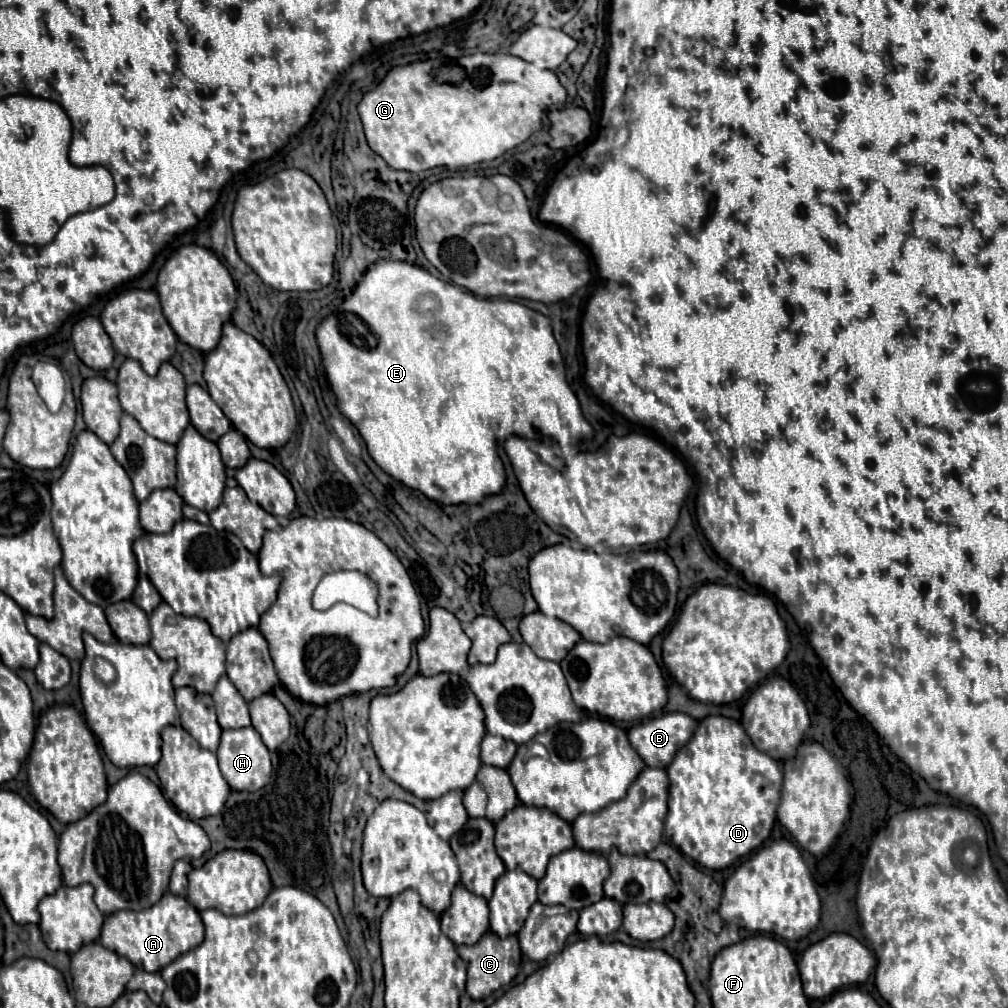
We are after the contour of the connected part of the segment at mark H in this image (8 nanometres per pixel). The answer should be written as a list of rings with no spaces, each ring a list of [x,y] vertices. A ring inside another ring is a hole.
[[[252,726],[242,730],[224,730],[216,754],[218,754],[218,766],[222,770],[222,776],[226,778],[232,790],[256,792],[270,782],[270,774],[272,774],[270,752],[266,750],[260,734]]]

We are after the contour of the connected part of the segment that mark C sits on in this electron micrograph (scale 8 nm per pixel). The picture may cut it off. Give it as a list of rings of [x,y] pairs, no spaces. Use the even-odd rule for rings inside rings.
[[[486,932],[476,944],[472,946],[458,946],[458,954],[462,960],[468,962],[468,982],[466,982],[466,992],[472,1000],[482,1000],[486,996],[490,996],[494,990],[498,990],[500,986],[508,984],[520,968],[520,946],[518,946],[518,938],[510,936],[510,938],[498,938],[494,932]]]

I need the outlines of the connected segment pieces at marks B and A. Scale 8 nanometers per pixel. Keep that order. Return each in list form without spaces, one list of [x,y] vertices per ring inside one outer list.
[[[668,712],[658,718],[646,718],[646,720],[638,722],[636,726],[632,726],[628,730],[628,738],[630,738],[630,744],[634,746],[634,750],[644,758],[646,766],[666,768],[672,762],[674,754],[692,738],[694,728],[696,728],[696,720],[690,718],[688,714]]]
[[[166,892],[160,902],[154,906],[134,912],[122,910],[104,920],[100,944],[116,954],[128,958],[136,968],[146,972],[160,972],[162,966],[170,964],[180,954],[196,948],[204,938],[204,924],[200,920],[198,910],[182,896],[174,896]]]

